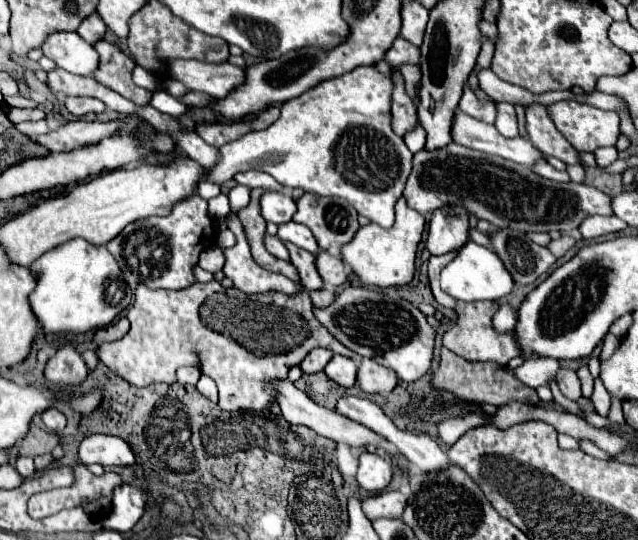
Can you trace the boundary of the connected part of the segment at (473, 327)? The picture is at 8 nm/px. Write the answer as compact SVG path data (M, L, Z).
M448 252L448 254L440 254L440 256L432 256L430 262L428 262L428 276L430 276L430 288L432 288L432 294L436 298L438 304L446 306L446 308L452 308L458 312L458 322L444 334L442 342L444 347L448 348L454 354L466 358L466 360L480 360L480 362L498 362L502 366L507 366L508 362L512 358L520 356L521 352L516 342L514 342L514 334L508 332L508 334L496 334L492 330L492 314L498 310L498 304L494 302L460 302L448 294L442 292L440 288L440 270L456 258L456 252Z

